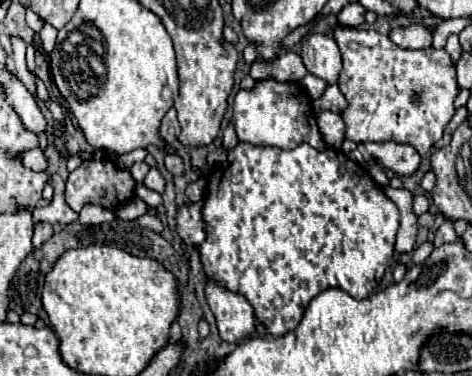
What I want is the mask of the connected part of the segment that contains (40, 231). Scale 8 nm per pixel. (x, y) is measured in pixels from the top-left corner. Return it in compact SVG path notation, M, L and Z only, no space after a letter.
M36 223L36 227L34 227L34 237L32 237L34 247L38 249L46 239L50 239L50 235L54 235L54 229L52 229L50 223Z

